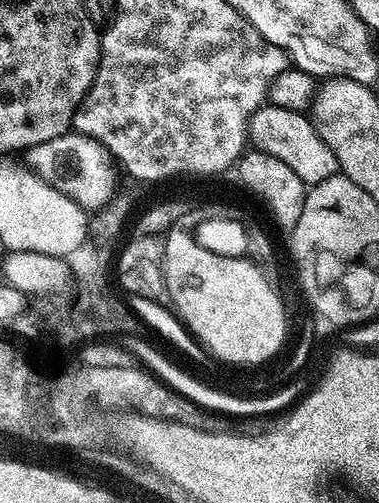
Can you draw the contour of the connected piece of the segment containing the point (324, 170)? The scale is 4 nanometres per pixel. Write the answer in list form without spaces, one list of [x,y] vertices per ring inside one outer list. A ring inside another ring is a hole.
[[[265,103],[252,115],[248,124],[248,135],[251,143],[266,154],[286,162],[306,186],[326,182],[326,178],[337,175],[336,155],[318,134],[315,123],[305,113],[294,110],[282,110],[282,106]],[[256,143],[256,144],[255,144]]]

